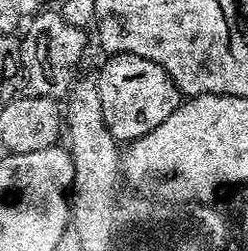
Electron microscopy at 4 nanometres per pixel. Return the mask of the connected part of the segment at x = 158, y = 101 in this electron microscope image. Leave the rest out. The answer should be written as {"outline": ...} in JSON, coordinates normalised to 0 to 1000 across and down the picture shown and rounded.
{"outline":[[[468,211],[427,231],[415,279],[391,303],[407,442],[423,458],[423,506],[464,542],[468,566],[508,570],[548,546],[585,538],[665,482],[730,410],[730,375],[706,319],[617,235],[585,235],[569,219],[520,211]]]}

